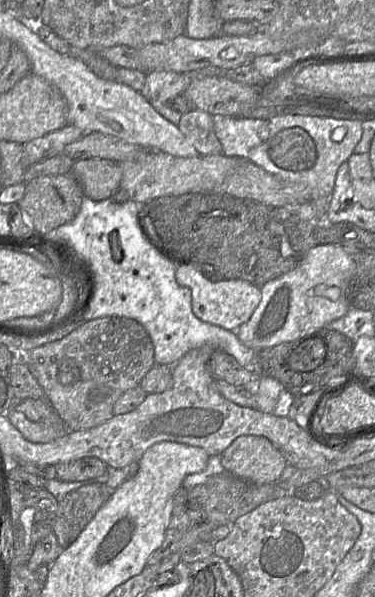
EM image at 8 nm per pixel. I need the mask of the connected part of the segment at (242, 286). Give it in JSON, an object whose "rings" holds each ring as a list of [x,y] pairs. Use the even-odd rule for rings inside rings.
{"rings":[[[189,264],[177,265],[175,278],[179,285],[191,290],[192,311],[198,319],[229,331],[246,323],[261,301],[260,287],[242,279],[210,281]]]}

